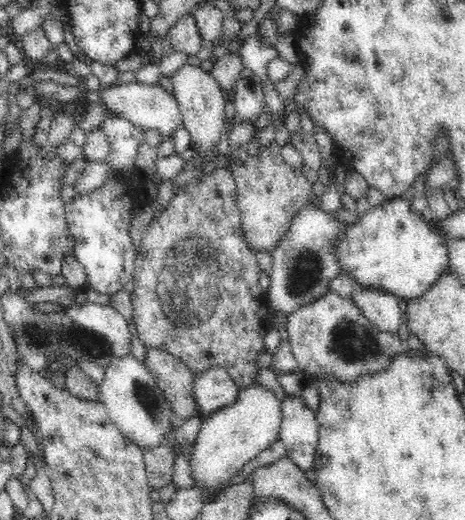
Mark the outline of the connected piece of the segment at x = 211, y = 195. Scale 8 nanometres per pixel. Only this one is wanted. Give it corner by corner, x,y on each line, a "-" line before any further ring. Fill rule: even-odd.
216,168
215,171
206,178
199,179
197,183
192,183
184,192
173,194
170,201
164,203
162,211
156,215
152,223
147,227
142,238
142,244
137,249
137,255
134,263
132,281
134,281
134,290
131,293
131,303
133,304
133,319
131,325
133,332
141,340
146,348
160,348
176,357
186,368
190,369
192,374
204,372
212,366
225,368
230,376
236,381
239,388
250,386
258,376
258,368
255,366
255,360
264,348
264,336
270,329
271,310
269,309
267,294
259,285
260,267
256,261
256,253
247,248
246,239
242,236
242,227
239,225
240,215
238,206
235,203
235,179
227,168

